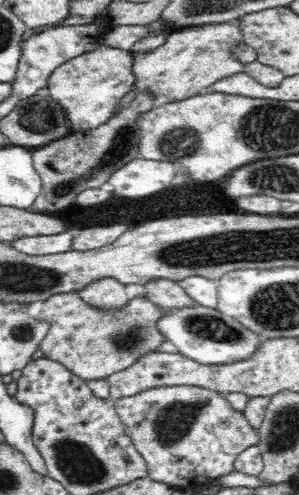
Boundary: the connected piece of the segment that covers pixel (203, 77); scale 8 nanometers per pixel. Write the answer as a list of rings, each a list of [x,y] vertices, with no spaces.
[[[236,21],[174,30],[158,48],[148,52],[131,52],[134,75],[131,89],[136,95],[146,93],[154,97],[158,104],[178,102],[200,95],[220,79],[243,71],[245,64],[236,61],[232,55],[232,48],[236,42],[243,42]]]

